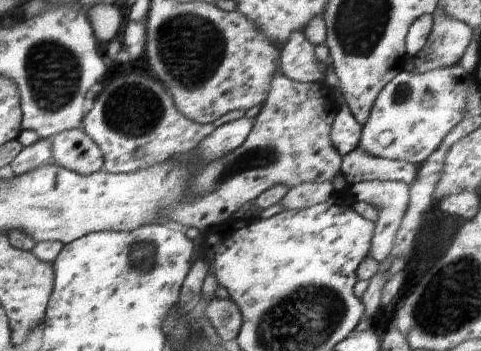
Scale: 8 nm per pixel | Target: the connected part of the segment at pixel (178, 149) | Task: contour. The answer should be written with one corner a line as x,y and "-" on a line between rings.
131,72
115,76
99,96
95,98
93,108
82,119
83,131
91,138
91,141
101,150
104,164
102,170
107,173
133,173
156,165
161,165
169,159
179,157
184,153
193,151
205,138
208,138
219,126
227,122
244,118
244,109
234,109
218,120
203,125
186,118
177,111
172,95
163,84
147,74

